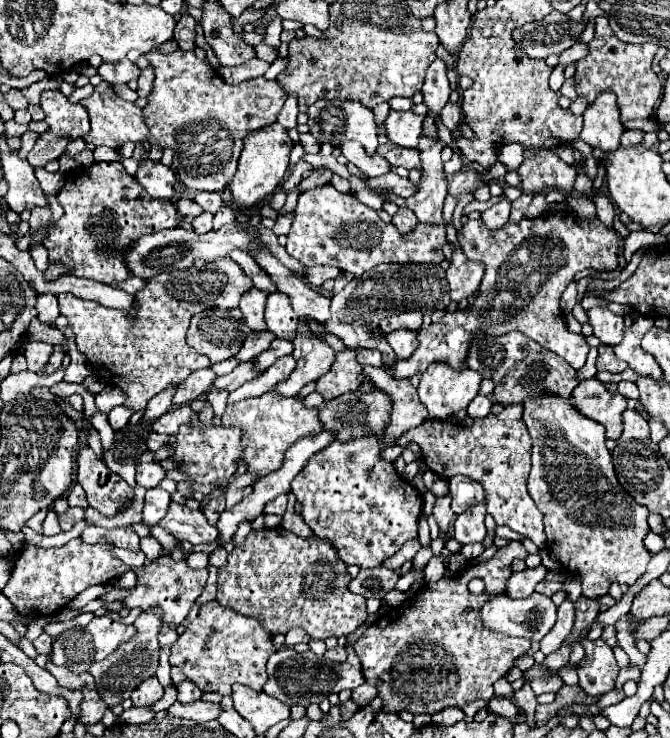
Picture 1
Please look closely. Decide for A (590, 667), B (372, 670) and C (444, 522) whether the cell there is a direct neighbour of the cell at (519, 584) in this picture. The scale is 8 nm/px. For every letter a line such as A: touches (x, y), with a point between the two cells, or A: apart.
A: apart
B: touches (507, 581)
C: apart

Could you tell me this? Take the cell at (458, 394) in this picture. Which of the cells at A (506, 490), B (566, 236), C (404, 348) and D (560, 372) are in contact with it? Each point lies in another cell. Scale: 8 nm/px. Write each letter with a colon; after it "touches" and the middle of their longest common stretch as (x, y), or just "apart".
A: touches (437, 419)
B: touches (446, 363)
C: apart
D: touches (475, 370)

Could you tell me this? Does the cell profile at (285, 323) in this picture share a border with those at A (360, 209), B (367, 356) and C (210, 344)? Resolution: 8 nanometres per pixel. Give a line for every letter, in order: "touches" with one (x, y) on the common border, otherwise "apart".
A: apart
B: apart
C: apart

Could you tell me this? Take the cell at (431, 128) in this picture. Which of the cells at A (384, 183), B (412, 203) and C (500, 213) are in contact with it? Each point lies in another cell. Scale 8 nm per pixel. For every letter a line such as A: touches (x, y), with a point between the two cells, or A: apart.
A: apart
B: touches (430, 137)
C: apart

